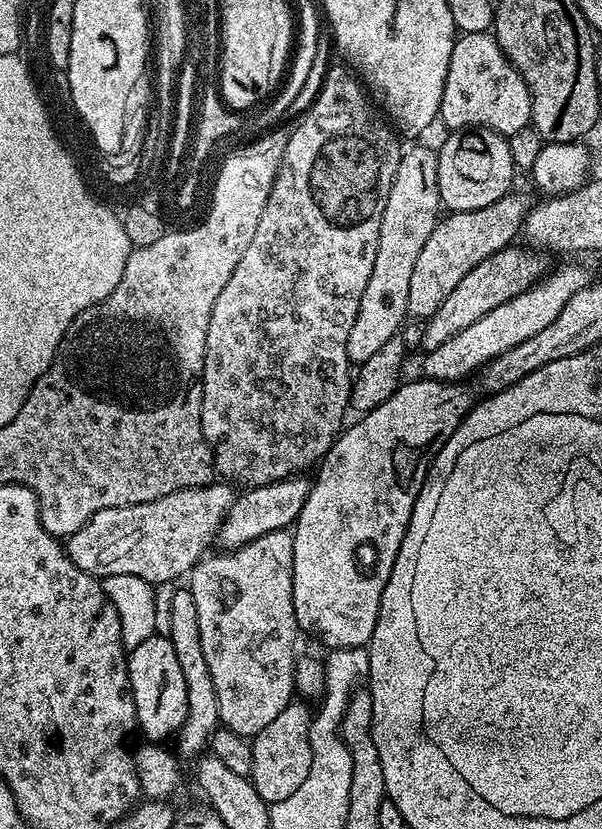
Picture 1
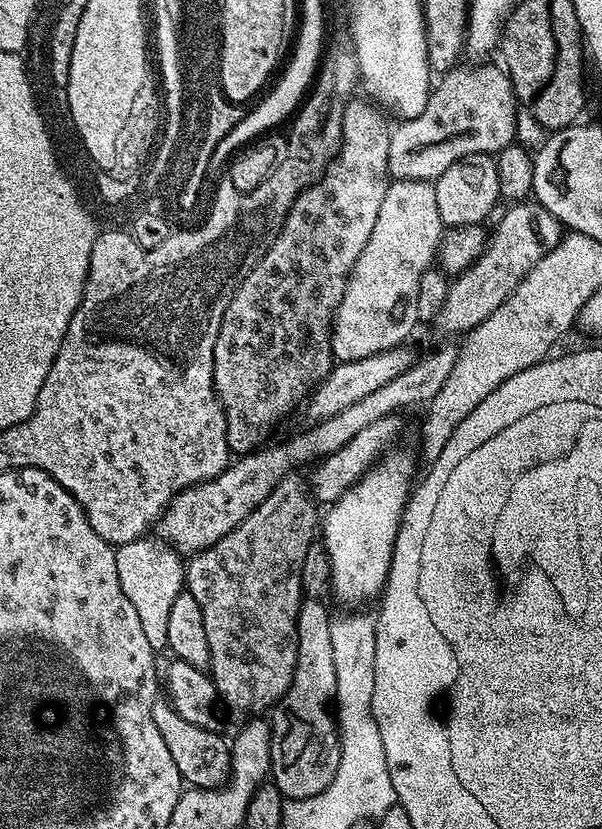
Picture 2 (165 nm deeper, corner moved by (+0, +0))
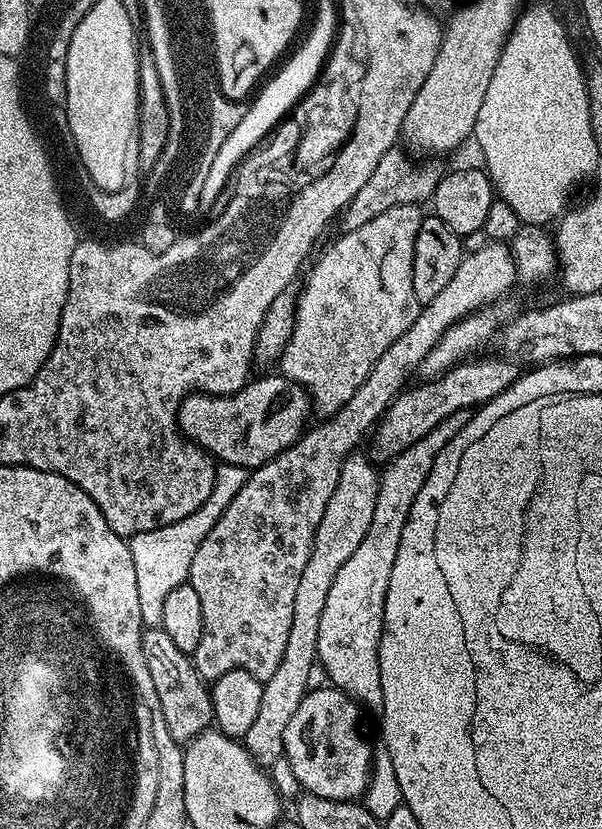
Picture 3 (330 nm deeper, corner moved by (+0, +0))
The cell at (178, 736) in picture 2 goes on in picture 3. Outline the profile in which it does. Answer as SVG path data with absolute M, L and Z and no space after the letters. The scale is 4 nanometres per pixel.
M162 626L145 627L142 650L146 666L150 666L150 678L154 678L154 690L158 690L158 702L162 702L162 718L166 718L170 734L174 734L178 741L187 742L193 740L198 733L209 731L214 720L212 694L196 672L193 657L178 650Z

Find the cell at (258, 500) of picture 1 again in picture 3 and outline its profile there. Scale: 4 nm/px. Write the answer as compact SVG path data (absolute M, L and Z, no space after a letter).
M495 354L489 357L489 360L467 359L442 376L433 376L420 382L424 384L413 383L405 387L375 425L370 436L371 455L380 462L392 460L402 454L402 450L414 446L418 438L426 438L426 434L430 434L430 430L434 430L438 422L446 422L450 414L458 414L458 410L475 410L487 400L505 392L515 380L520 379L522 368L515 360Z

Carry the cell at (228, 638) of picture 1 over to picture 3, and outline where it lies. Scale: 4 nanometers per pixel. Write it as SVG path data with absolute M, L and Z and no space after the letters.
M484 242L481 248L476 248L473 252L471 249L462 258L458 271L454 273L454 278L450 278L448 285L439 292L438 298L434 298L430 303L423 305L418 318L414 318L410 330L406 330L406 334L402 334L402 338L398 338L398 342L394 342L390 346L390 350L386 350L386 354L382 354L382 358L378 358L378 362L374 362L366 382L362 382L362 386L358 386L358 390L354 390L350 402L346 402L346 406L340 407L334 415L319 421L318 426L313 425L308 431L305 431L304 435L282 454L278 454L272 460L267 460L261 468L251 469L246 486L242 486L242 490L238 490L238 494L234 494L234 498L230 502L230 506L226 506L222 518L218 518L218 522L214 522L214 530L210 530L210 534L206 534L206 538L202 538L202 546L198 546L198 554L194 554L194 562L190 562L188 583L194 586L194 591L197 592L198 599L202 602L202 638L199 639L198 650L194 654L196 672L201 680L214 682L218 678L222 678L222 674L226 674L235 668L241 668L250 674L254 674L254 678L266 681L270 678L270 674L274 674L274 670L278 670L278 662L282 662L282 653L286 651L286 641L290 635L290 621L294 618L294 594L298 591L298 578L302 578L302 570L306 570L306 562L310 558L314 534L318 530L318 522L322 522L322 510L326 510L326 502L330 502L330 494L334 494L334 486L338 486L338 474L342 474L342 466L346 462L346 458L361 447L360 439L363 438L364 432L366 436L373 431L374 425L384 415L384 411L404 391L409 383L408 375L411 372L415 373L426 358L426 354L430 354L430 350L434 350L434 342L438 342L438 338L442 338L442 334L446 334L446 330L450 330L450 326L454 326L462 318L466 318L472 312L479 312L482 308L495 305L497 303L496 299L510 291L512 283L517 283L517 280L516 260L512 257L512 250L508 244Z

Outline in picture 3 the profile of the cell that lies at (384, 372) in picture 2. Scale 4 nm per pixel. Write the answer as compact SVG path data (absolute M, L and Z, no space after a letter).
M273 374L273 376L264 376L261 380L249 379L244 387L233 392L231 396L193 394L184 397L180 409L176 412L176 427L180 429L184 439L199 444L217 461L251 470L261 468L267 460L274 459L290 445L295 444L309 427L308 412L312 411L312 401L301 384L295 384L293 380Z

